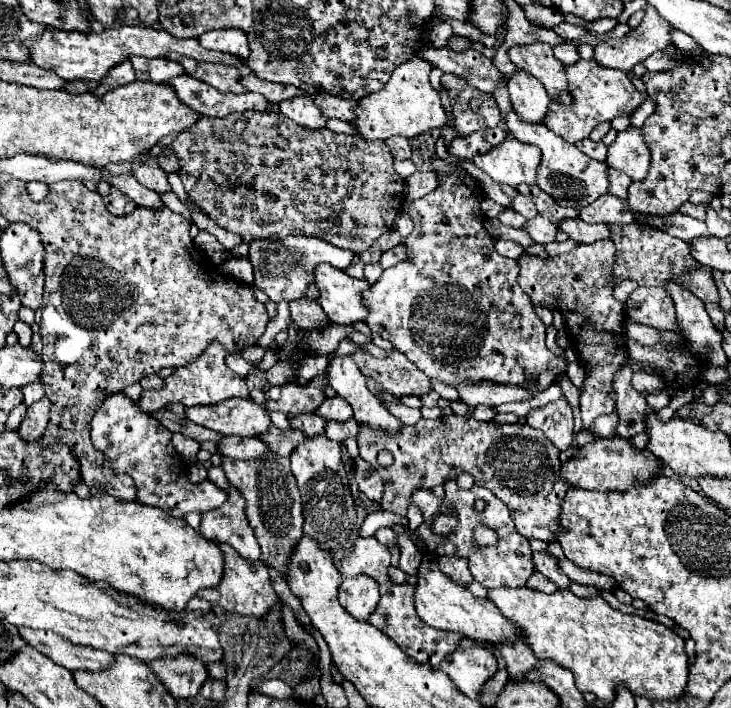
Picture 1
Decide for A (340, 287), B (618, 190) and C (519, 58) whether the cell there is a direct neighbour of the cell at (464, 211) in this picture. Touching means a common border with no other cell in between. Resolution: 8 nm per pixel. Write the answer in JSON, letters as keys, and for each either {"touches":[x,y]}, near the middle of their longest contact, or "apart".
{"A":{"touches":[363,302]},"B":"apart","C":"apart"}

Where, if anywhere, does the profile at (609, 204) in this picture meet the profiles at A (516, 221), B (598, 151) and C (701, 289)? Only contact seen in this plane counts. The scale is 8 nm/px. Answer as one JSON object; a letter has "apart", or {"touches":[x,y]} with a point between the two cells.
{"A":"apart","B":"apart","C":{"touches":[622,223]}}

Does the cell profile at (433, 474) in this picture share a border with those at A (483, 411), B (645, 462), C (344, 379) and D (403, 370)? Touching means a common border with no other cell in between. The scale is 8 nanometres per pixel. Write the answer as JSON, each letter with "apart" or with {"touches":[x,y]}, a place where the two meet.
{"A":{"touches":[477,419]},"B":{"touches":[560,478]},"C":{"touches":[380,430]},"D":"apart"}

